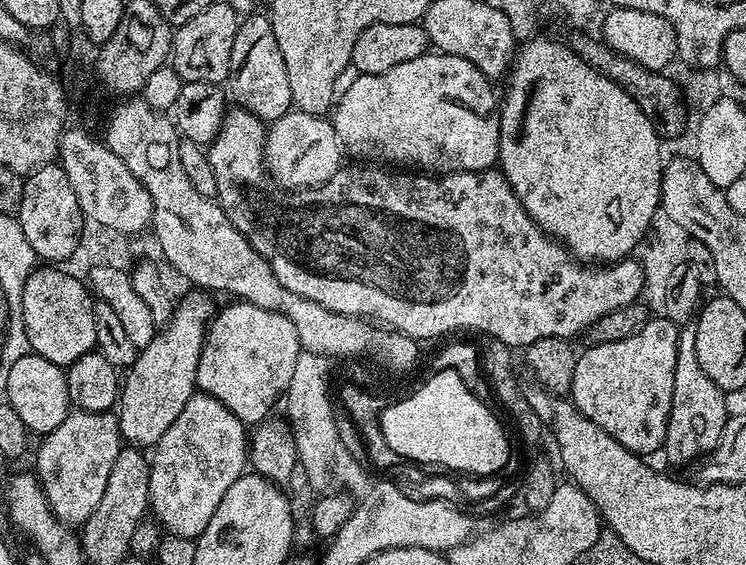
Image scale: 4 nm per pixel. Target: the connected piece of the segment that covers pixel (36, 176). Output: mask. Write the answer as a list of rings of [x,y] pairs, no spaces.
[[[59,163],[43,164],[41,168],[27,173],[18,219],[22,234],[26,234],[34,254],[41,261],[59,262],[70,258],[77,249],[86,218],[82,214],[82,206],[78,206],[74,186],[70,186],[70,178],[66,178],[66,170]]]

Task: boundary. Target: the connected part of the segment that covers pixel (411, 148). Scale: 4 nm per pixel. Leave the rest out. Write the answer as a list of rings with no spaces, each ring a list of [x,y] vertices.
[[[429,50],[423,56],[410,58],[410,62],[402,62],[402,66],[394,66],[394,70],[386,70],[386,74],[359,76],[350,90],[335,101],[330,119],[341,149],[357,156],[357,161],[403,166],[424,174],[481,172],[500,159],[498,92],[492,88],[493,81],[466,58]]]

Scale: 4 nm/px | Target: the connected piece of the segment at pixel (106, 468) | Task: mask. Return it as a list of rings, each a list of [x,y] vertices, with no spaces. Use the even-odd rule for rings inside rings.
[[[72,410],[57,429],[39,442],[34,472],[52,513],[69,526],[83,526],[98,507],[122,447],[119,415],[115,411]]]

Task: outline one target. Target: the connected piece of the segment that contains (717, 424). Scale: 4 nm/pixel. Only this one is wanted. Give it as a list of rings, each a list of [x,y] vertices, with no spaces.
[[[689,322],[680,328],[678,358],[674,370],[674,398],[670,398],[670,418],[662,449],[662,456],[672,464],[688,464],[691,460],[698,459],[703,452],[715,453],[730,415],[728,404],[724,401],[727,400],[726,393],[714,386],[714,382],[710,382],[698,362],[698,350],[694,350],[695,337],[695,323]]]

